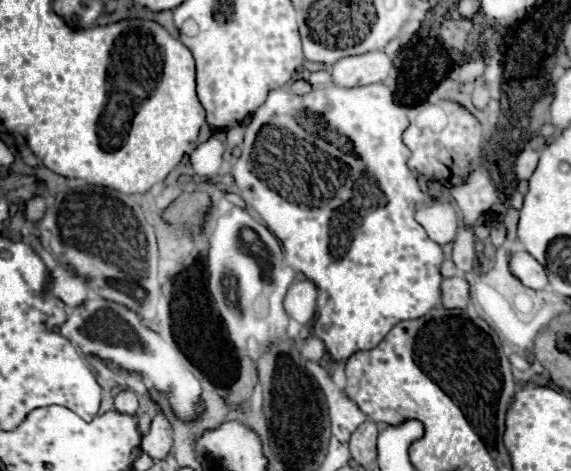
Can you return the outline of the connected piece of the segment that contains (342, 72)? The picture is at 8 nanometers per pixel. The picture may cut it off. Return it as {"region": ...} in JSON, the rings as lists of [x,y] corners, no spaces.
{"region":[[[374,50],[334,62],[330,66],[330,74],[338,86],[364,86],[382,82],[392,66],[394,64],[384,50]]]}

